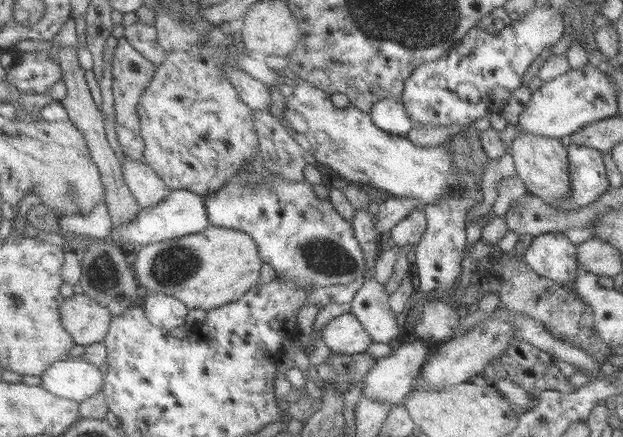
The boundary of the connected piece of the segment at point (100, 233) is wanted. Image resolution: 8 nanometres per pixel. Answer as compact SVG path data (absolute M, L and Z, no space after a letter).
M99 201L96 208L85 216L61 216L59 223L67 234L87 235L97 239L109 239L114 230L114 222L105 201Z

